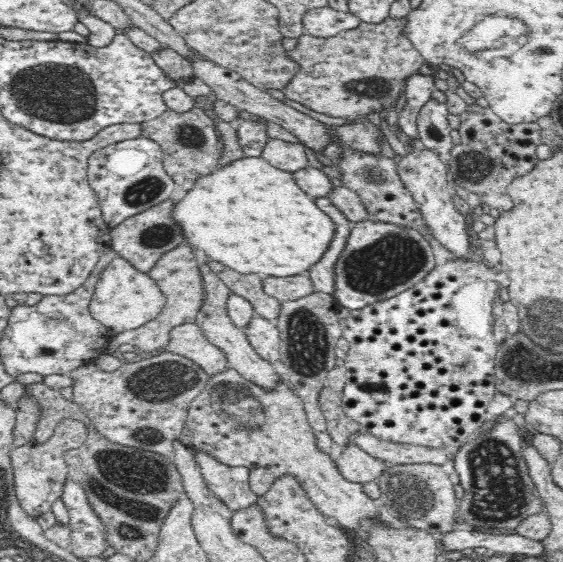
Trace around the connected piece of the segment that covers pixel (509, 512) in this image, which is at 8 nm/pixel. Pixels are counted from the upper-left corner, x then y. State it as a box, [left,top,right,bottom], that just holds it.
[451,414,545,533]

